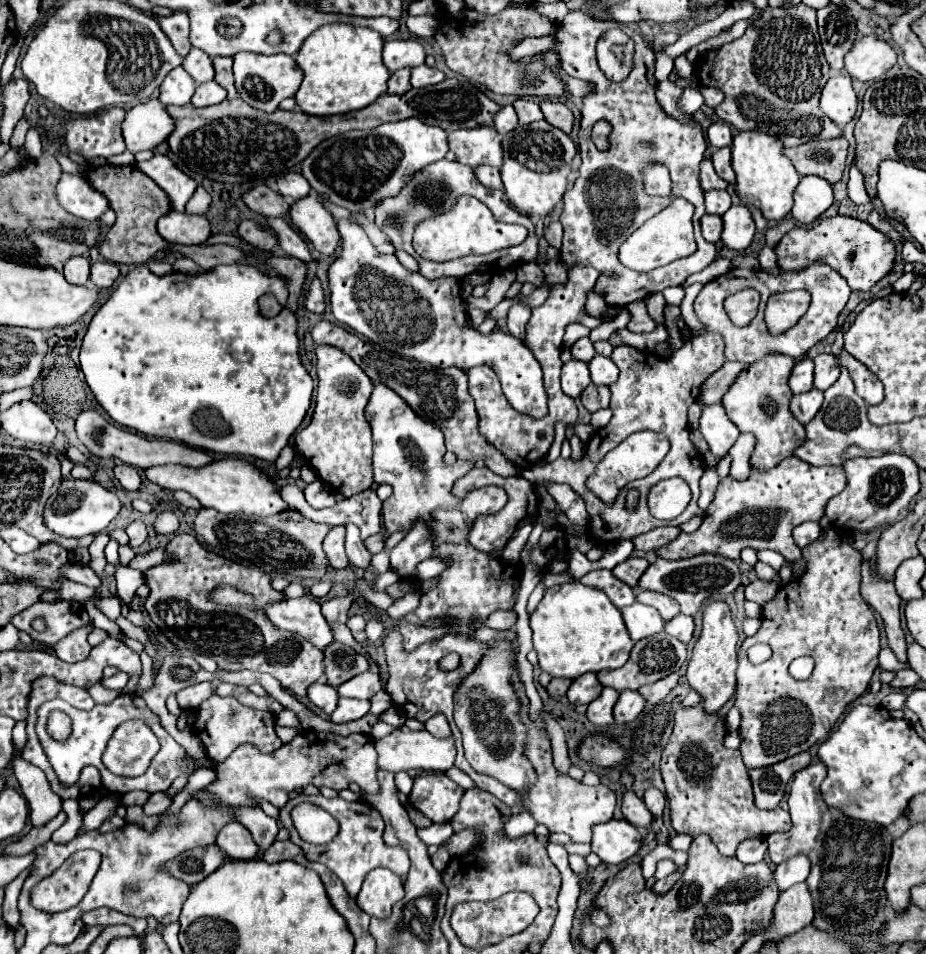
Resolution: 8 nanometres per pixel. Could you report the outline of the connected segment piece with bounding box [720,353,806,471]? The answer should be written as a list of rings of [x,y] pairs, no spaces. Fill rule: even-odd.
[[[782,353],[766,355],[760,361],[750,363],[730,385],[726,395],[720,399],[732,423],[742,433],[752,433],[756,437],[756,447],[750,455],[750,467],[758,471],[768,471],[776,467],[782,459],[794,455],[796,447],[800,447],[806,439],[804,425],[796,421],[790,413],[792,391],[788,387],[788,377],[794,367],[794,359]]]

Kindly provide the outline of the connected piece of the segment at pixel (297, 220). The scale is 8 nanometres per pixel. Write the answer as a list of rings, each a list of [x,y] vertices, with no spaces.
[[[308,195],[294,201],[290,207],[290,217],[300,233],[304,233],[322,255],[332,255],[336,251],[340,243],[336,221],[318,197]]]

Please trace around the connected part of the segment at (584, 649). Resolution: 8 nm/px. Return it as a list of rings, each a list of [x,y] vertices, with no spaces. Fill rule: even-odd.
[[[578,581],[550,587],[532,613],[530,627],[534,631],[534,649],[538,653],[538,663],[542,671],[550,673],[552,677],[578,677],[568,691],[568,701],[572,705],[592,703],[604,689],[596,673],[602,669],[622,667],[634,647],[634,641],[624,627],[622,615],[610,603],[610,599],[606,599],[602,591],[586,587]],[[588,671],[594,673],[584,675]]]

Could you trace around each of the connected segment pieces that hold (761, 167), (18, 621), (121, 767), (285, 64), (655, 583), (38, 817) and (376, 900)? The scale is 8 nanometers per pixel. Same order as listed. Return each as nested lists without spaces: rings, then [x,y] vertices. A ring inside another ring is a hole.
[[[742,131],[734,137],[732,167],[736,171],[736,193],[742,203],[754,203],[762,209],[768,221],[780,221],[794,205],[792,193],[800,181],[800,175],[792,161],[784,155],[784,145],[778,137],[766,131]]]
[[[76,601],[38,602],[34,604],[34,607],[28,607],[26,611],[14,615],[12,623],[16,627],[22,627],[22,631],[26,631],[34,640],[46,643],[46,645],[54,645],[62,637],[66,637],[70,631],[80,629],[82,625],[88,625],[90,619],[88,619],[88,613],[86,613],[84,605]],[[36,617],[44,619],[46,631],[37,633],[32,629],[32,621]]]
[[[134,719],[116,728],[105,749],[102,761],[115,775],[138,777],[158,753],[158,739],[146,723]]]
[[[238,53],[234,55],[234,77],[236,77],[236,89],[238,95],[252,105],[254,109],[260,109],[264,113],[272,113],[278,109],[280,101],[286,97],[292,97],[300,83],[304,73],[298,69],[294,57],[286,53],[278,55],[260,55],[260,53]]]
[[[694,555],[688,559],[662,559],[658,557],[646,573],[640,577],[638,589],[644,591],[656,591],[674,597],[682,605],[684,615],[696,615],[698,609],[704,605],[706,599],[714,593],[732,593],[740,585],[740,569],[732,559],[720,557],[720,555]]]
[[[16,759],[14,763],[16,779],[22,787],[24,797],[30,805],[30,823],[32,827],[42,827],[62,810],[62,799],[50,789],[46,775],[30,765],[24,759]]]
[[[374,869],[366,875],[364,885],[356,897],[362,911],[372,917],[388,917],[392,905],[404,897],[402,879],[390,869]]]

